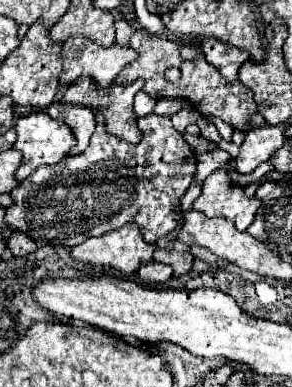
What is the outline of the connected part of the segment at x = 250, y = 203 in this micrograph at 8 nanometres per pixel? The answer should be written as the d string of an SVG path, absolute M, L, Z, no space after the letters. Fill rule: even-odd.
M215 170L203 182L203 192L195 200L193 210L205 216L225 216L235 222L239 230L247 230L259 210L261 200L257 196L245 196L243 188L231 180L225 170Z

